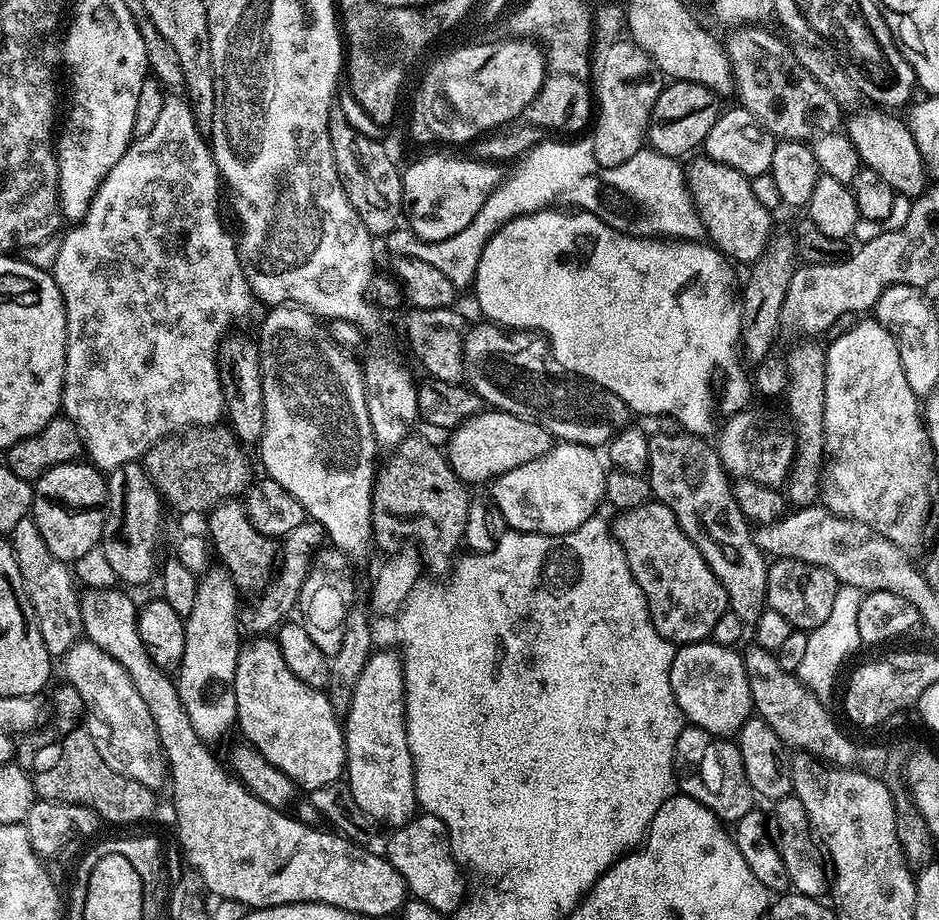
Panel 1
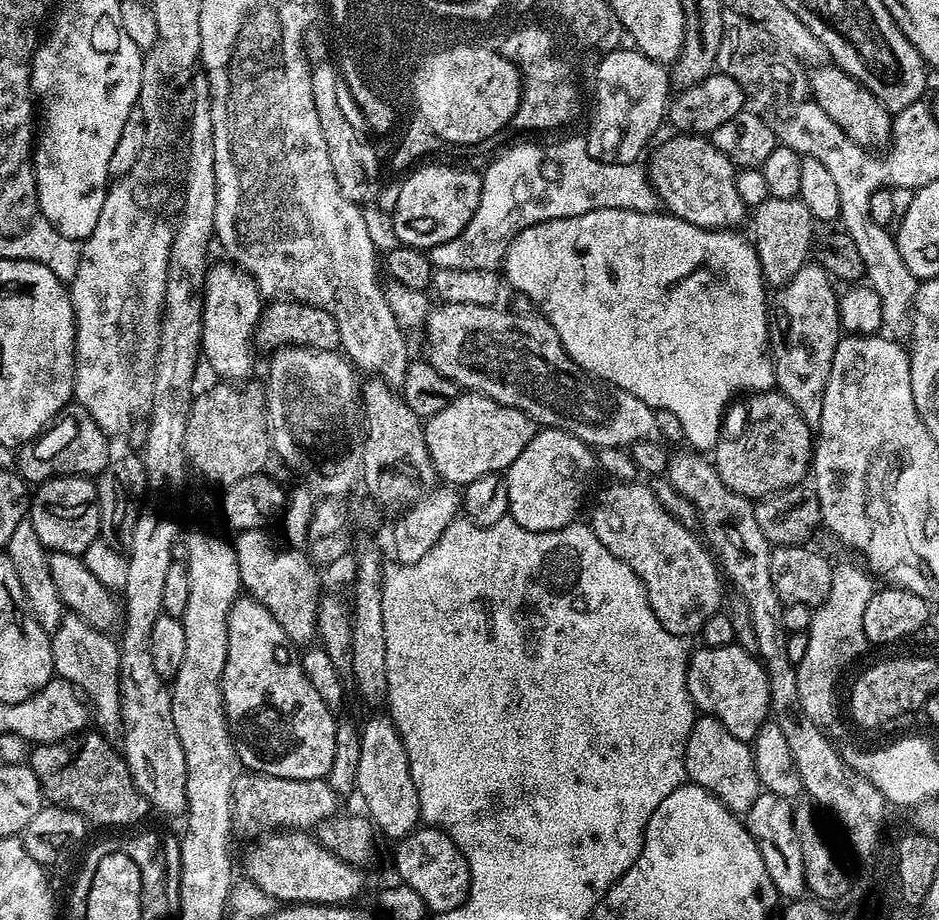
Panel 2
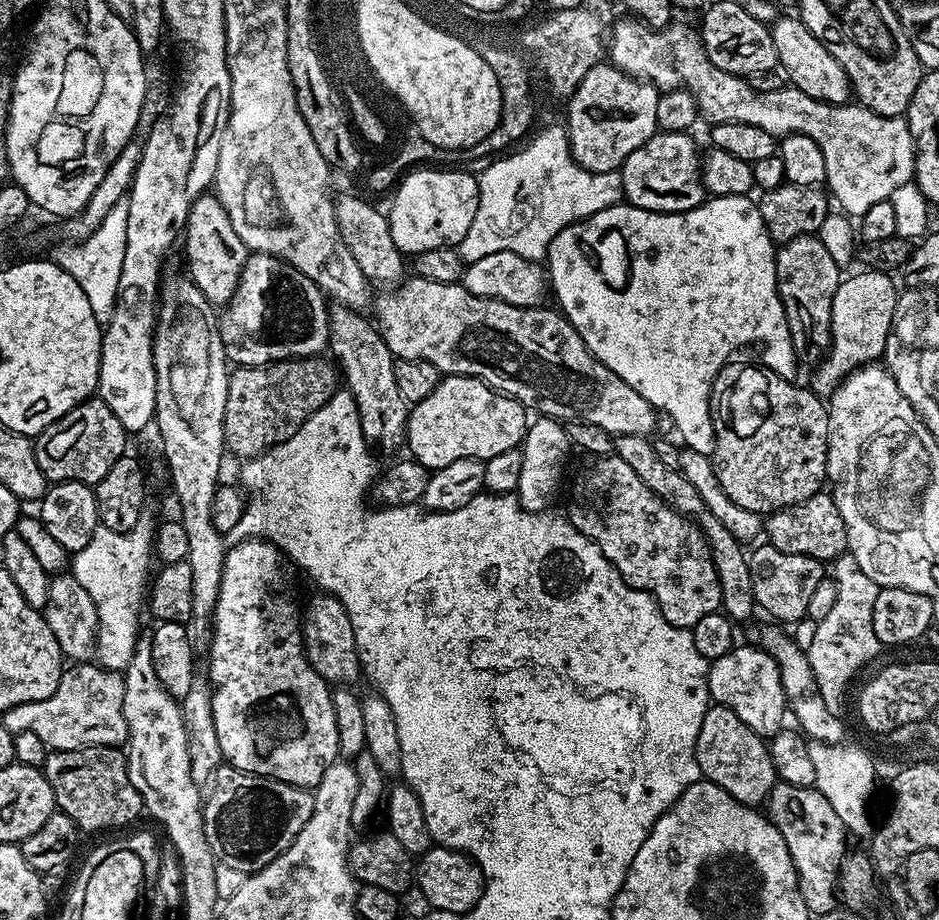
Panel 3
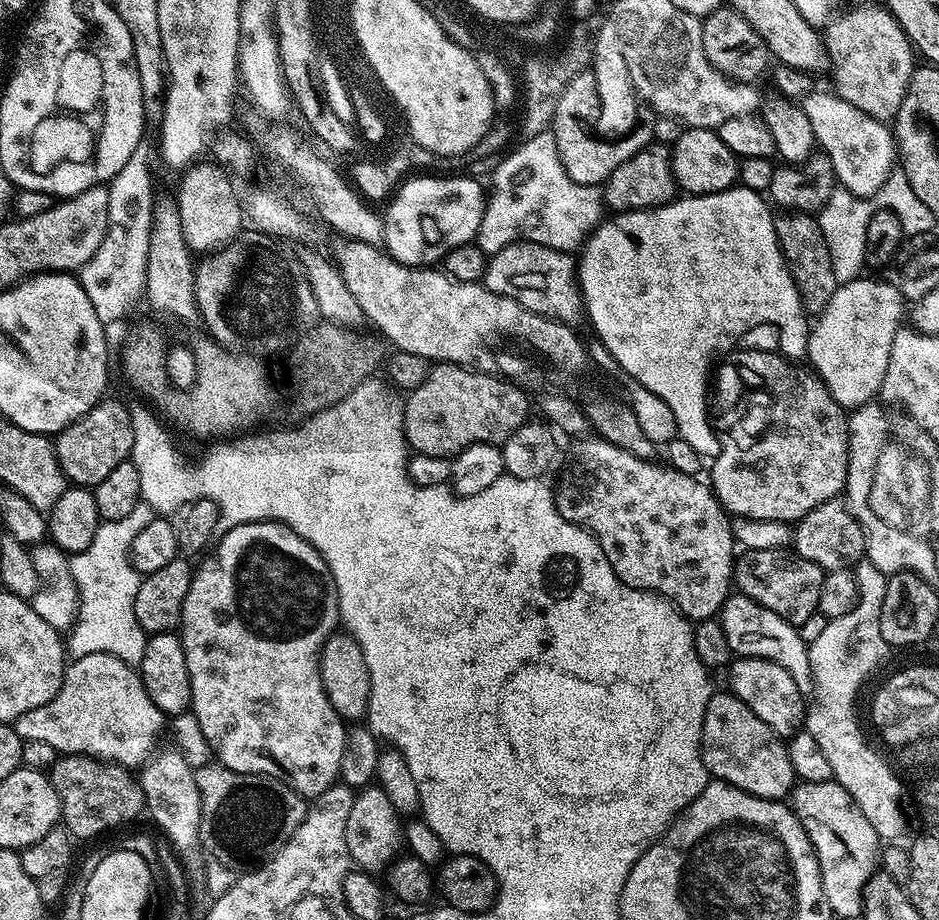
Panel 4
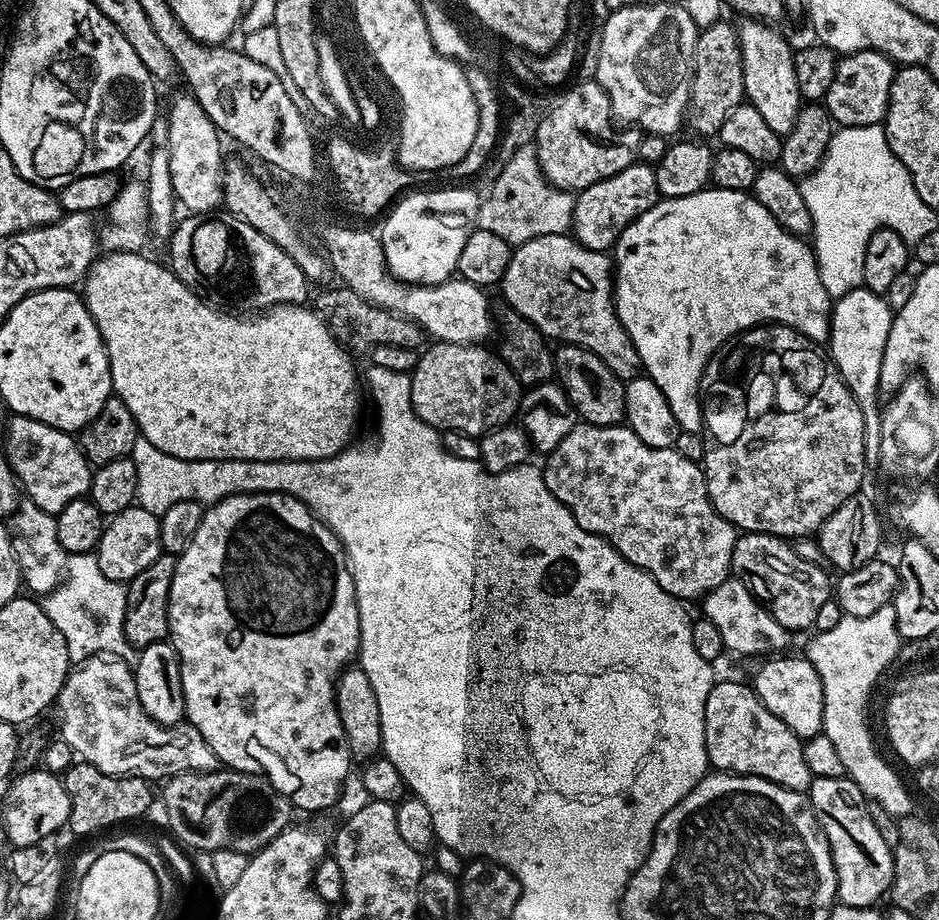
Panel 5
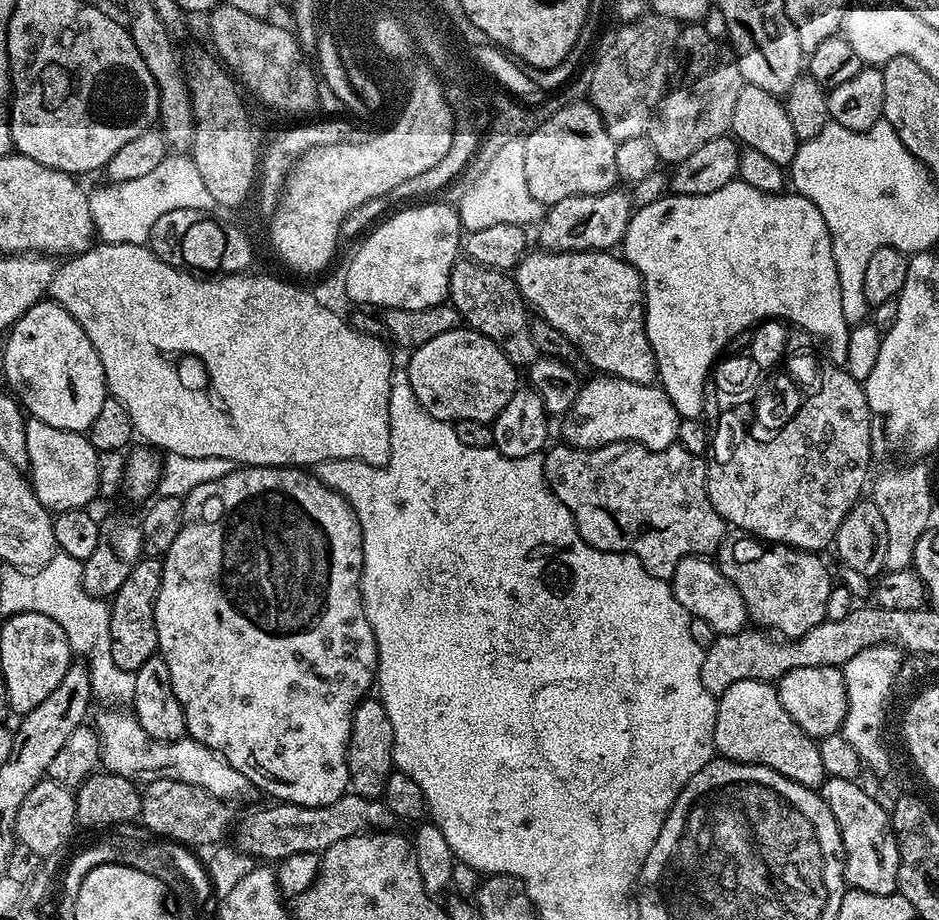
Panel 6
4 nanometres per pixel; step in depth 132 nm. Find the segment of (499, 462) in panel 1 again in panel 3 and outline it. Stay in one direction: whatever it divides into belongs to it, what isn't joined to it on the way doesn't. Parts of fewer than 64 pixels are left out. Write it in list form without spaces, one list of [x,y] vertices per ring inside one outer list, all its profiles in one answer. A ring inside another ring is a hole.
[[[445,375],[422,402],[411,405],[406,448],[412,451],[411,459],[429,470],[450,466],[460,458],[486,461],[511,448],[520,448],[529,423],[529,409],[512,396],[505,396],[473,376]]]

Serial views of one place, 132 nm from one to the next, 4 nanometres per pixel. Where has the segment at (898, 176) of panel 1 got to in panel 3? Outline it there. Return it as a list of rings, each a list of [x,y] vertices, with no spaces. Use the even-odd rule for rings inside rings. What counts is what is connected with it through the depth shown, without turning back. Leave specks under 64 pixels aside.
[[[781,15],[771,25],[771,29],[776,63],[782,69],[787,83],[793,88],[802,90],[802,94],[810,94],[810,98],[814,98],[818,102],[849,103],[853,99],[854,89],[846,70],[842,70],[838,58],[834,58],[834,54],[830,54],[830,50],[826,50],[826,46],[822,42],[818,42],[818,38],[814,38],[814,34],[810,34],[810,30],[806,30],[806,26],[799,18],[795,15],[783,16]]]

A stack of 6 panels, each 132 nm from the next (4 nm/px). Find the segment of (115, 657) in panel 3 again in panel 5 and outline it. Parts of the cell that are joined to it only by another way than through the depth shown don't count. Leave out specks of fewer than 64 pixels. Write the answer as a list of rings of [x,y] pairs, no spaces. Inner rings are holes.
[[[78,552],[69,555],[64,579],[56,589],[43,597],[42,607],[50,622],[58,626],[62,638],[66,638],[69,657],[82,661],[98,652],[128,654],[128,651],[133,651],[134,645],[124,633],[127,601],[127,587],[106,578],[93,553]]]

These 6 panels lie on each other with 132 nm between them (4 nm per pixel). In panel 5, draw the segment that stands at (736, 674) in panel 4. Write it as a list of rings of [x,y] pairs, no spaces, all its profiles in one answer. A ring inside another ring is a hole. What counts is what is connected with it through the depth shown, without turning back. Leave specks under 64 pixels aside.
[[[780,654],[775,658],[765,659],[765,664],[756,672],[754,687],[766,710],[770,710],[774,718],[782,718],[782,722],[786,722],[786,726],[790,726],[796,736],[806,741],[824,731],[822,680],[818,678],[818,670],[814,670],[812,663],[803,655],[788,655]]]

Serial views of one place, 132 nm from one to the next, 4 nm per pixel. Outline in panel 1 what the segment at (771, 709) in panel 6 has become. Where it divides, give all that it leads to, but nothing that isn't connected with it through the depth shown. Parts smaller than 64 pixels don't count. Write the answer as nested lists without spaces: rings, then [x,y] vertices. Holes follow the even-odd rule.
[[[686,726],[678,734],[674,767],[679,791],[702,802],[722,822],[741,820],[753,811],[754,793],[742,766],[742,754],[731,739],[713,738],[706,730]]]

